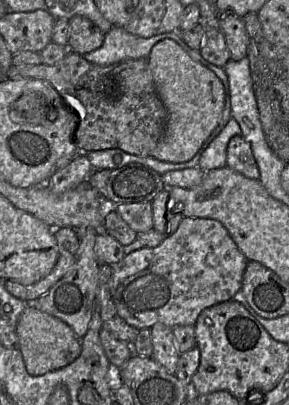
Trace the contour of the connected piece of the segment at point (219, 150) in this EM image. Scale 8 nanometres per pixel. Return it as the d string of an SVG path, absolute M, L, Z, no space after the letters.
M231 117L219 135L202 153L197 167L203 171L225 167L227 146L229 140L235 135L241 135L241 128L239 123Z

